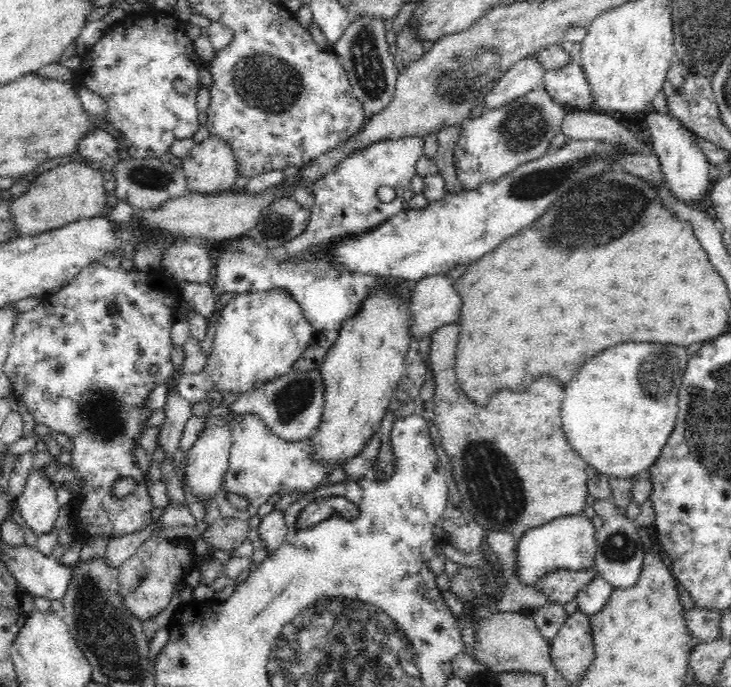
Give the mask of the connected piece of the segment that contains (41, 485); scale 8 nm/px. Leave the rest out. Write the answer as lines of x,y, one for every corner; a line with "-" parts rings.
43,469
30,470
24,490
14,499
22,518
37,535
50,532
60,512
56,488
43,474

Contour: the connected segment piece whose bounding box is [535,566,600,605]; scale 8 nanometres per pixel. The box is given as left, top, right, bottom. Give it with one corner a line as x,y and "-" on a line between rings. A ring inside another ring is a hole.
594,566
582,568
582,570
558,569
540,577
535,587
543,590
547,596
547,602
564,605
566,602
572,602
578,591
598,576
600,575

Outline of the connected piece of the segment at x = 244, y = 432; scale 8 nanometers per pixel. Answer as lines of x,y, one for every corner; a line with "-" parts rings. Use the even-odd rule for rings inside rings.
244,413
238,422
232,423
229,468
226,470
222,482
222,494
206,502
206,515
204,521
210,524
215,518
239,518
249,520
257,514
258,508
266,502
277,499
282,494
299,491
309,493
325,482
326,477
336,467
328,463
316,463
312,459
311,438
298,440
298,442
285,442
267,428
265,422
252,413
-
233,492
248,498
246,510
232,506
226,499
226,494

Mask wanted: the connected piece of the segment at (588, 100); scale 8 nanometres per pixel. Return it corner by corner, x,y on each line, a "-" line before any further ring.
570,62
564,68
545,72
543,85
552,99
575,110
590,110
594,107
592,87
579,62

